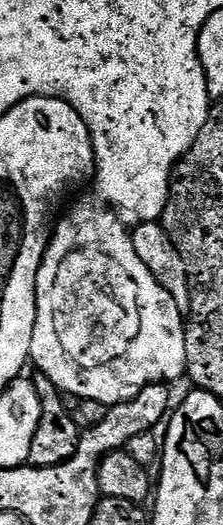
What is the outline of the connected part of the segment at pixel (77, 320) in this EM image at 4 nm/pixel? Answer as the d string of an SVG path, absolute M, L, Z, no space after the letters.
M94 201L77 203L56 226L54 223L43 257L46 281L41 288L49 288L49 282L53 284L53 304L45 304L45 310L53 310L49 325L55 329L55 342L67 365L67 387L62 393L97 400L110 408L118 402L128 402L146 386L182 379L187 372L189 343L185 314L183 318L174 296L159 283L157 275L141 264L128 227L114 209Z

